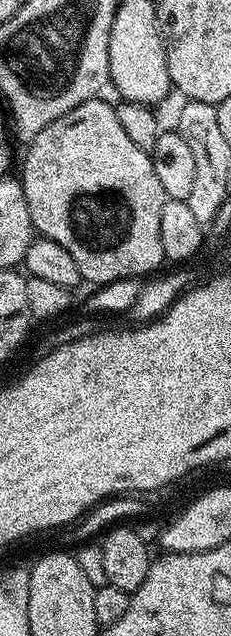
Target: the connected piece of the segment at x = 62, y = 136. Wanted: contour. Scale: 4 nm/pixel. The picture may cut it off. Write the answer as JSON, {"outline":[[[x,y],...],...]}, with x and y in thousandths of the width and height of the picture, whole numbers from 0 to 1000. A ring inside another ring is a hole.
{"outline":[[[442,153],[394,154],[368,164],[333,164],[316,176],[281,176],[281,182],[229,189],[229,195],[195,195],[195,201],[177,201],[177,208],[160,208],[160,214],[113,225],[117,244],[100,248],[100,274],[91,272],[108,314],[126,321],[126,340],[152,355],[156,369],[264,384],[264,390],[281,390],[281,396],[316,403],[342,423],[346,439],[364,445],[411,443],[407,447],[450,447],[545,437],[602,440],[623,434],[667,432],[675,429],[667,425],[688,417],[710,417],[714,407],[697,390],[697,327],[732,316],[719,302],[680,283],[680,270],[662,270],[662,252],[649,241],[593,233],[593,226],[558,220],[558,214],[524,203],[524,195],[506,190],[494,165],[476,159],[468,162],[446,159]]]}

